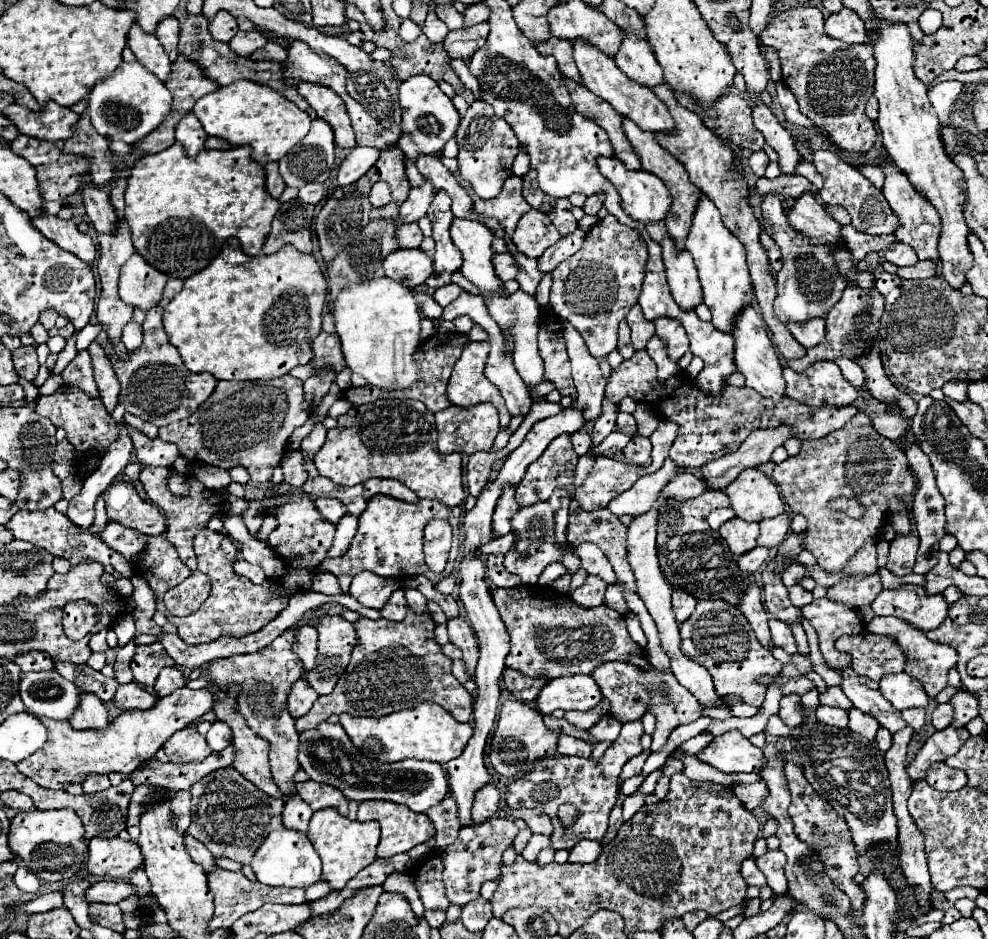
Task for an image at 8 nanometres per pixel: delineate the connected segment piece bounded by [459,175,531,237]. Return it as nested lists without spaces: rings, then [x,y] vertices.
[[[511,175],[505,181],[501,193],[497,197],[493,197],[493,199],[481,199],[481,197],[477,197],[465,179],[459,179],[459,183],[461,183],[463,189],[467,189],[469,197],[473,199],[473,213],[497,219],[501,223],[501,227],[503,227],[503,231],[505,231],[507,237],[513,235],[519,217],[525,211],[531,209],[529,203],[521,195],[521,183],[523,181],[517,175]]]

